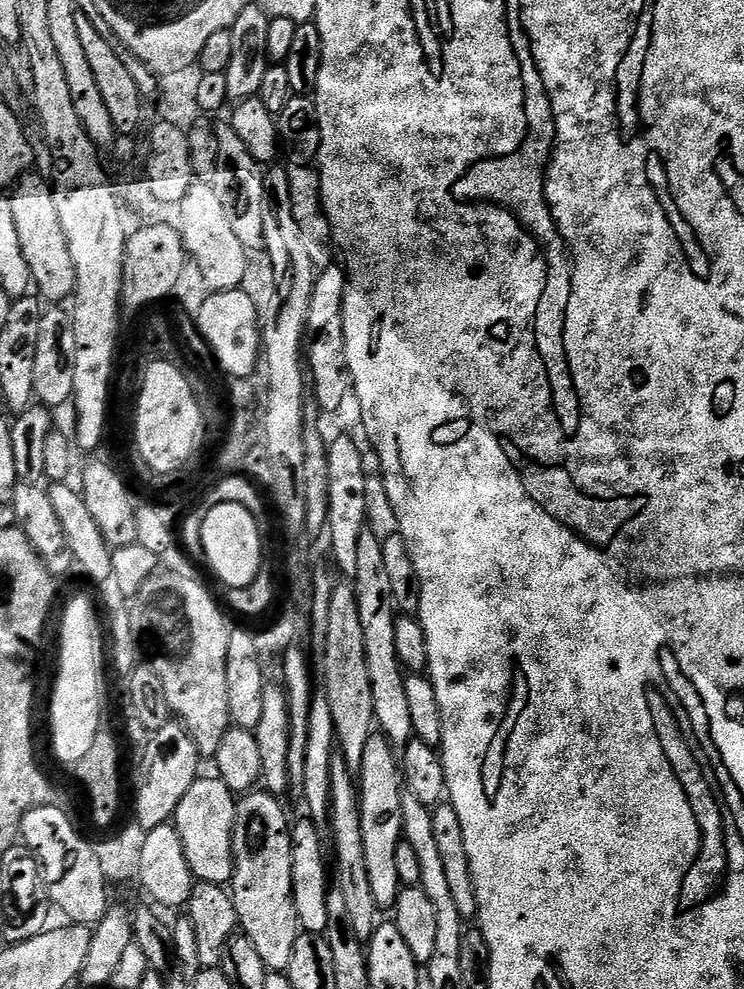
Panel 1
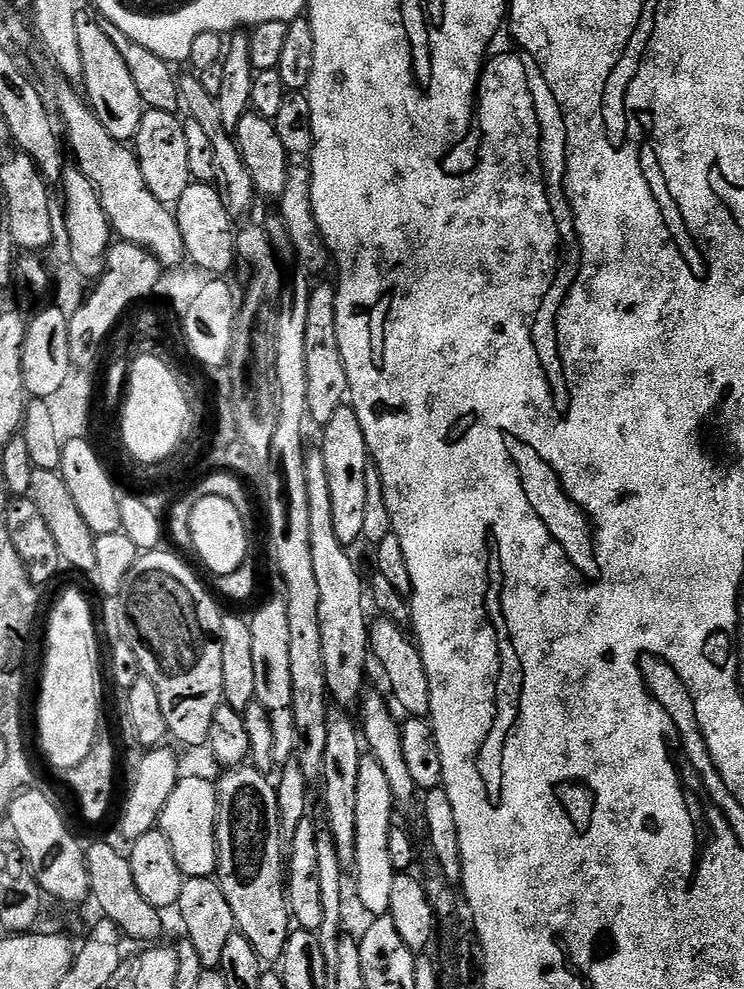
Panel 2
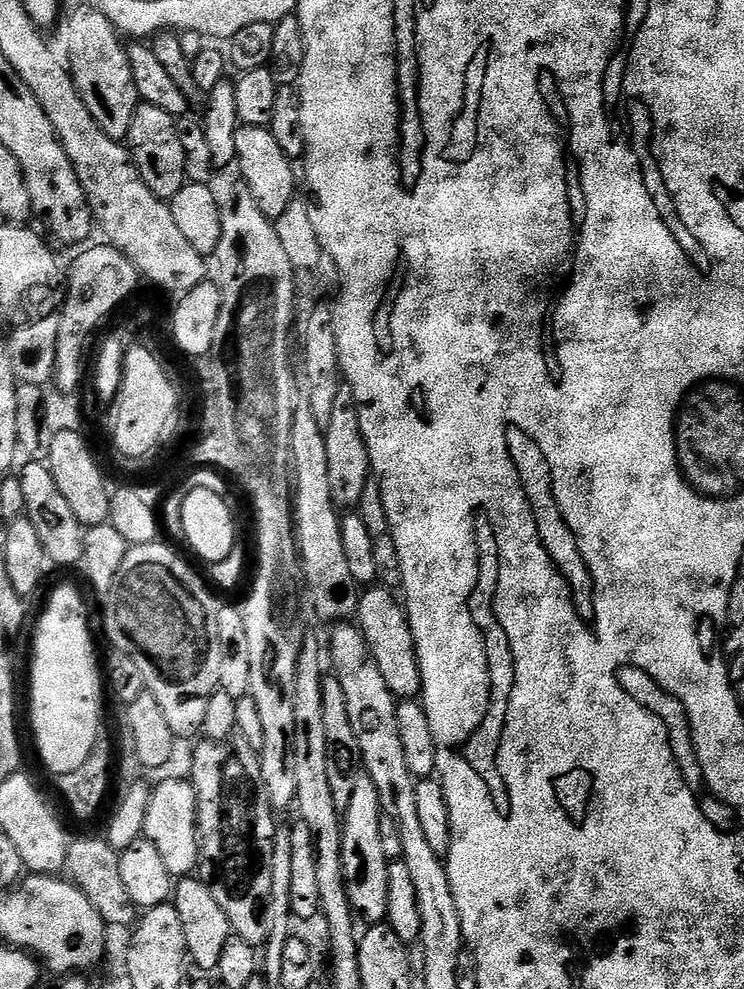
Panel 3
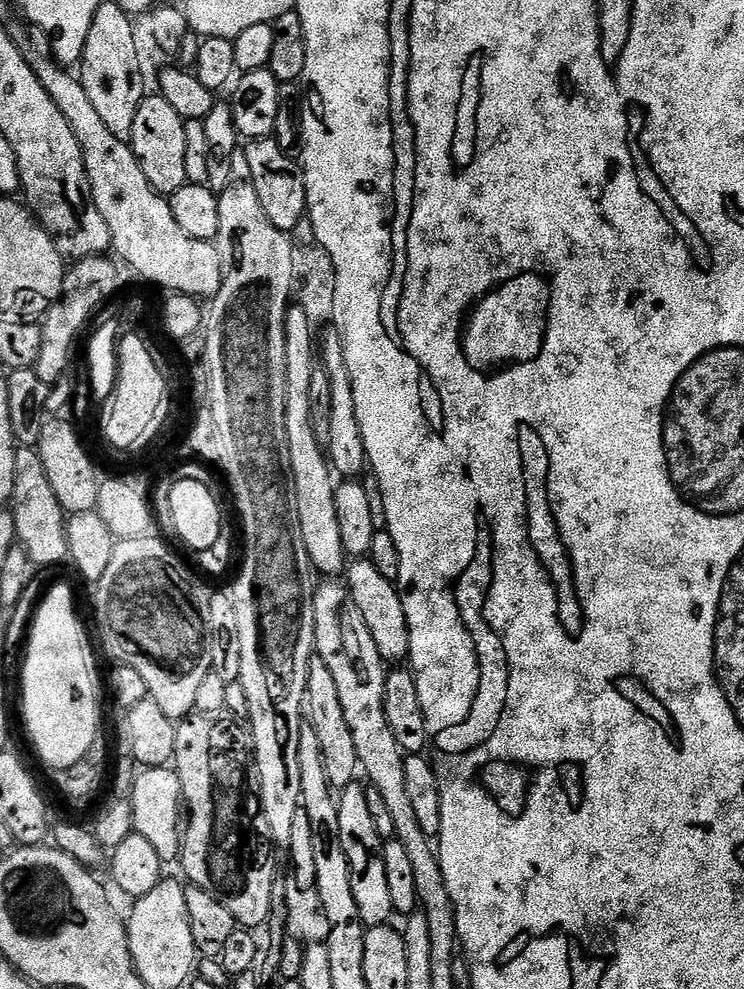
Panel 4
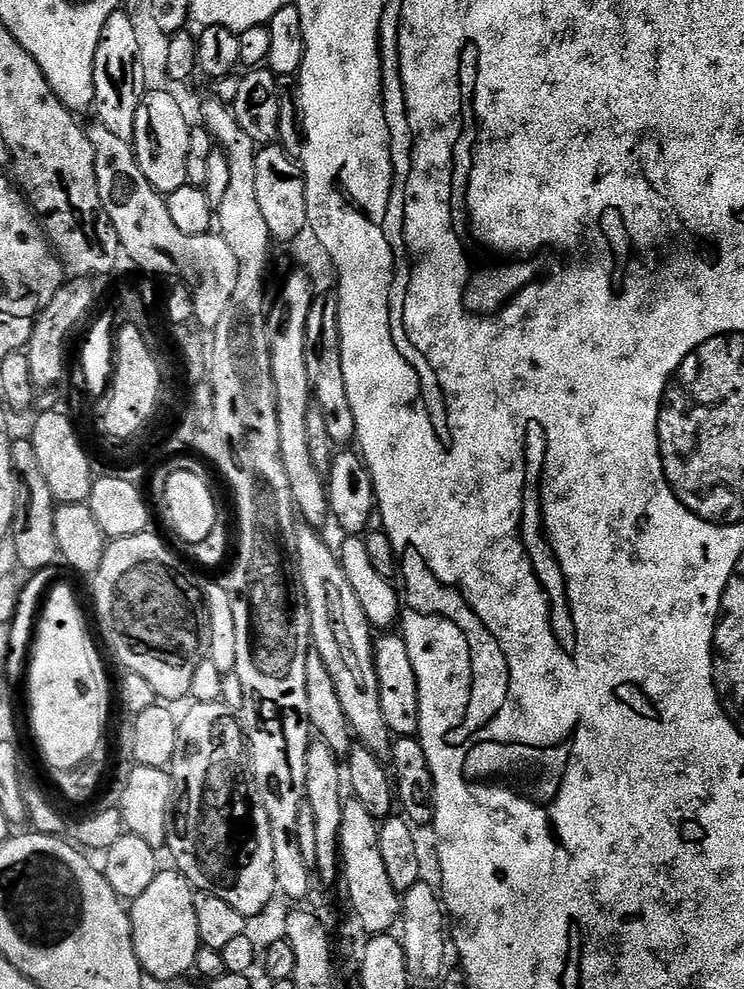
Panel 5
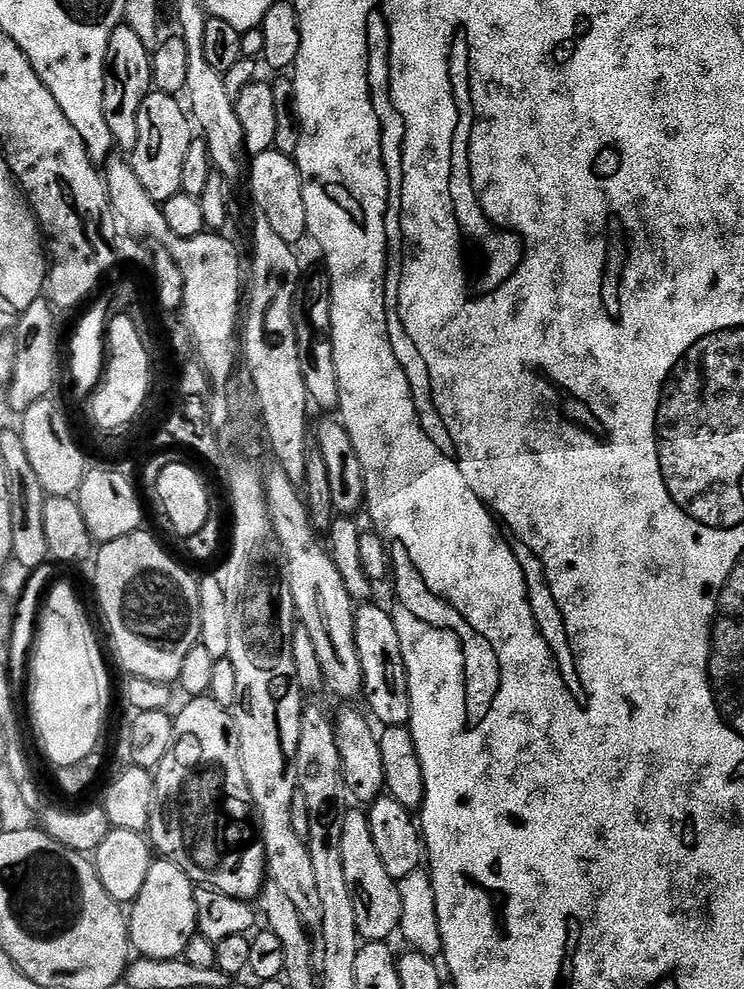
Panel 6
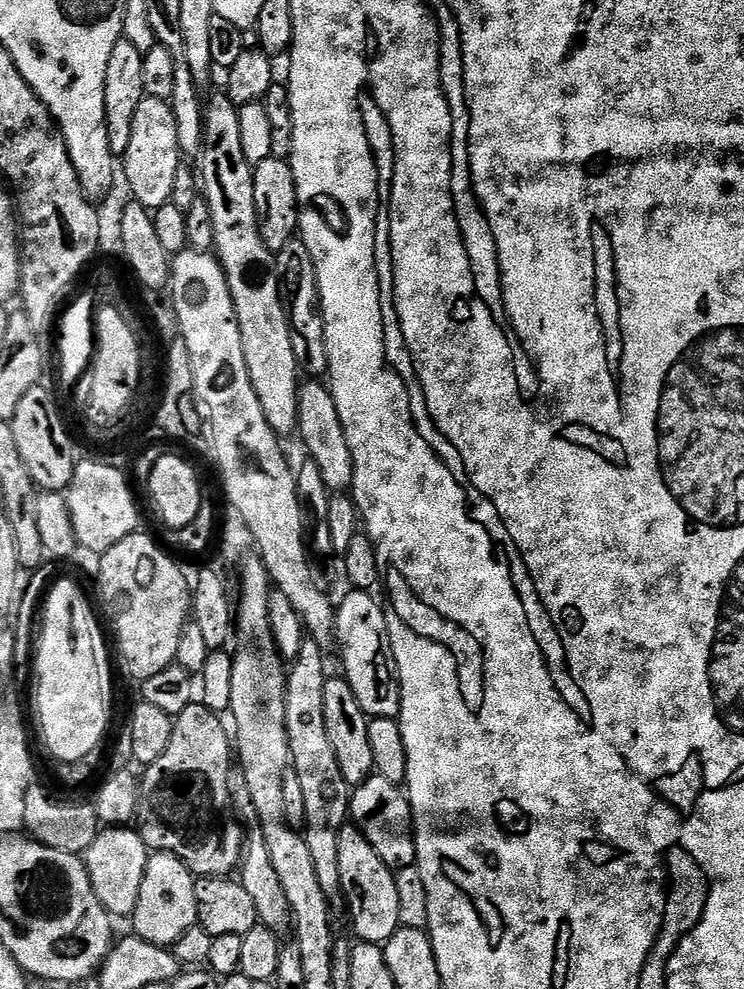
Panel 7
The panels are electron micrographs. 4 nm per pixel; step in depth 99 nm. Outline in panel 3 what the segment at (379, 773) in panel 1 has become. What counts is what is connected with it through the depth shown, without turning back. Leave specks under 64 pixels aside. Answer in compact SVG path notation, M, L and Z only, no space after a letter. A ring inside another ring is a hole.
M361 774L354 786L350 806L342 813L342 864L344 881L352 907L365 921L380 922L388 914L388 865L386 854L382 854L382 837L378 826L382 809L378 789L367 774Z

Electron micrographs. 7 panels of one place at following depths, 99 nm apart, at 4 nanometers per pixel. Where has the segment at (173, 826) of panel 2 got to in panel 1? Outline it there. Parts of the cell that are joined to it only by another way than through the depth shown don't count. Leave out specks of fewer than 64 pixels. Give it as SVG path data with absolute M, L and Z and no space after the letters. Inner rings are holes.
M209 774L198 778L190 790L178 802L178 810L174 817L174 823L178 830L178 836L182 838L182 848L186 850L186 862L190 862L190 870L193 877L201 884L227 885L232 879L232 871L236 869L236 856L232 852L232 831L236 821L237 797L215 775Z

